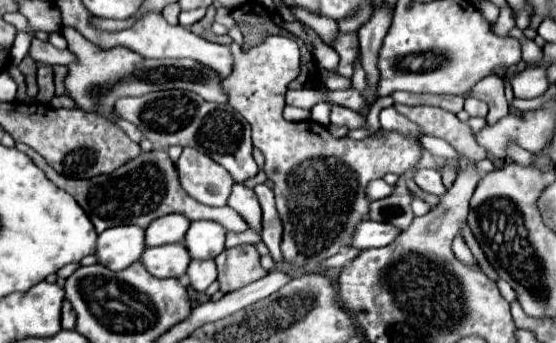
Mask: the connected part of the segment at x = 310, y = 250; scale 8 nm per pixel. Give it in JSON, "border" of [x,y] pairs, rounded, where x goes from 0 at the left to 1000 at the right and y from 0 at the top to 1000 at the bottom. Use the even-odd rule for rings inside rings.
{"border":[[[484,105],[473,128],[455,134],[451,146],[433,146],[415,122],[419,152],[419,204],[412,227],[401,233],[405,262],[412,268],[412,303],[451,362],[455,426],[466,431],[477,455],[477,507],[495,531],[495,583],[505,624],[513,676],[509,676],[509,746],[531,776],[567,787],[585,752],[603,746],[617,717],[635,694],[635,671],[653,630],[664,624],[667,583],[660,577],[660,536],[674,519],[689,519],[707,501],[714,513],[743,496],[757,461],[757,431],[746,408],[736,408],[714,385],[689,379],[689,397],[667,397],[656,408],[631,402],[599,402],[585,367],[570,356],[516,356],[505,332],[513,309],[513,262],[523,233],[538,222],[538,134],[520,105]]]}

